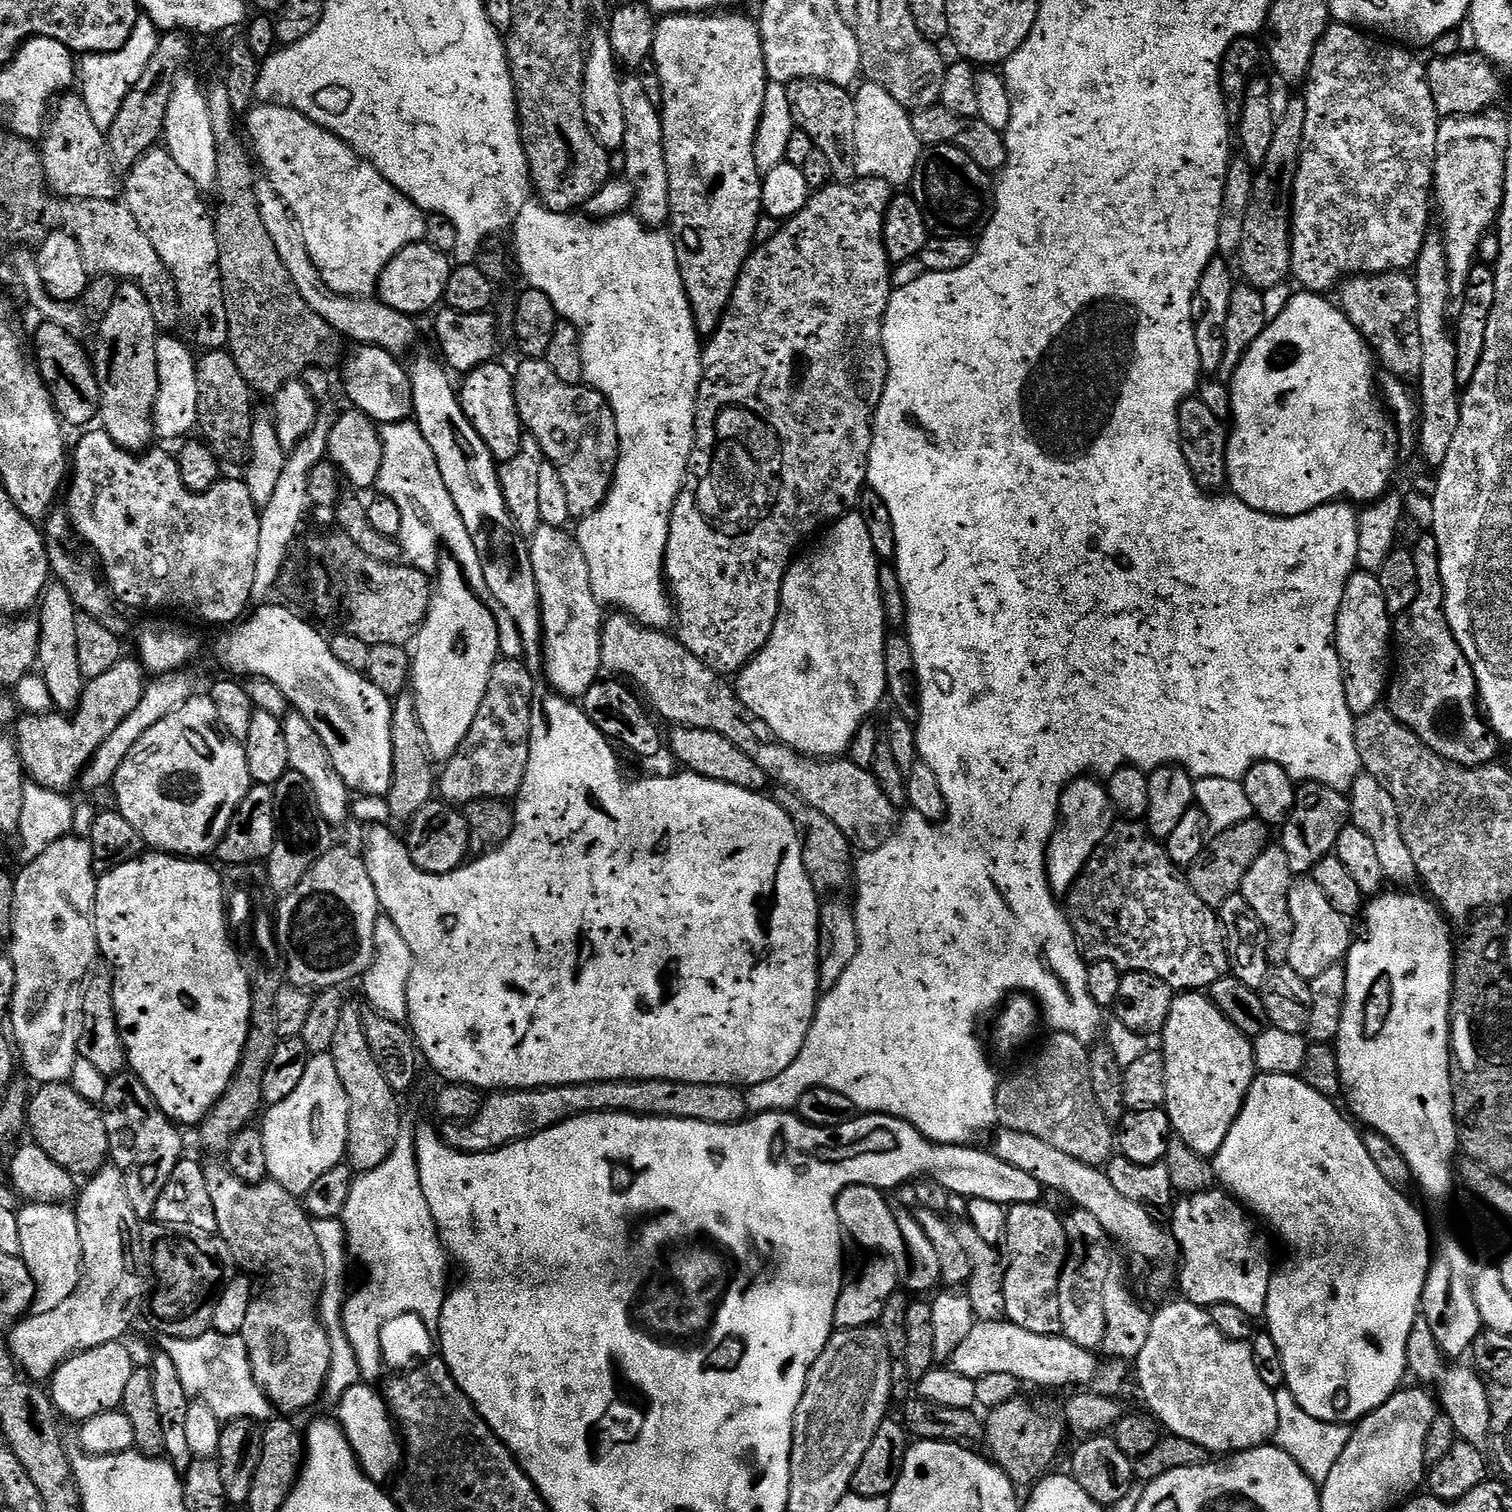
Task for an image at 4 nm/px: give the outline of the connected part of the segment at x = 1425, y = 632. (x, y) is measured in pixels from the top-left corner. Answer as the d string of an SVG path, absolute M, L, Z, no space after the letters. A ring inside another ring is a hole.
M1430 534L1424 536L1417 542L1414 547L1414 555L1416 557L1416 565L1418 566L1418 598L1414 598L1414 606L1410 606L1410 610L1406 610L1401 616L1395 617L1394 620L1394 664L1400 667L1400 672L1393 671L1390 676L1390 683L1386 689L1386 707L1388 711L1394 714L1394 718L1398 718L1398 722L1402 722L1410 730L1414 730L1414 734L1418 734L1418 738L1426 746L1430 746L1430 750L1434 750L1434 754L1438 754L1450 764L1460 764L1463 768L1477 768L1480 764L1490 764L1497 759L1496 744L1498 745L1498 737L1495 732L1490 730L1490 725L1482 715L1482 705L1478 699L1476 691L1476 679L1474 678L1474 670L1470 666L1470 662L1466 658L1466 654L1462 654L1462 646L1458 646L1458 642L1454 638L1454 634L1450 630L1450 622L1446 618L1446 610L1444 609L1444 587L1442 586L1442 574L1440 573L1440 552L1438 551L1438 542Z

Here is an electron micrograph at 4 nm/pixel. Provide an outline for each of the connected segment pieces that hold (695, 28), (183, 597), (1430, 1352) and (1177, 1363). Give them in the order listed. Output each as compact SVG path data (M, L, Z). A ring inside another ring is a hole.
M724 10L719 14L668 14L657 23L656 37L652 47L651 63L654 71L660 77L660 85L664 87L664 103L662 105L662 130L664 131L664 149L666 150L666 174L670 178L670 231L676 241L678 254L678 270L682 274L684 289L692 307L692 317L696 330L701 337L707 338L715 334L716 327L722 322L728 303L734 294L736 279L744 269L744 264L752 255L756 244L755 230L762 215L760 189L762 177L754 164L754 142L762 114L763 98L766 96L769 84L768 71L764 61L764 47L760 37L760 25L755 19L743 16L737 10Z
M103 430L92 431L85 431L81 435L85 436L77 442L76 453L73 456L71 453L70 456L70 483L66 488L66 496L68 492L66 511L69 520L72 522L72 527L76 529L77 536L96 553L97 561L102 565L104 579L113 597L123 607L125 604L128 608L181 608L182 611L189 612L194 619L205 620L208 624L235 625L249 611L252 604L254 566L258 566L258 534L260 533L261 509L256 507L247 483L243 479L228 480L228 478L222 478L213 488L206 490L204 493L188 492L182 482L182 474L173 453L148 450L139 456L135 452L127 452L125 448L119 448L114 442L114 438L110 438L110 434L106 434Z
M1417 1318L1414 1322L1414 1330L1410 1330L1410 1338L1406 1338L1406 1362L1408 1372L1416 1375L1421 1385L1431 1386L1434 1389L1443 1415L1448 1416L1450 1422L1454 1422L1457 1437L1468 1444L1487 1445L1492 1427L1489 1385L1486 1386L1480 1381L1482 1379L1480 1372L1471 1367L1459 1368L1456 1365L1459 1363L1449 1362L1446 1359L1434 1338L1434 1330L1430 1330L1430 1322L1426 1322L1423 1318Z
M1177 1298L1173 1304L1168 1304L1165 1308L1155 1310L1152 1317L1152 1325L1150 1326L1150 1336L1140 1356L1134 1360L1134 1366L1136 1366L1136 1380L1140 1383L1140 1392L1144 1395L1145 1402L1148 1403L1146 1405L1147 1411L1155 1416L1157 1421L1171 1435L1178 1438L1187 1438L1189 1442L1198 1442L1198 1446L1202 1446L1210 1454L1245 1452L1251 1448L1258 1448L1262 1444L1269 1443L1276 1435L1276 1427L1278 1426L1276 1392L1270 1386L1266 1386L1266 1382L1262 1382L1262 1377L1258 1375L1258 1370L1254 1367L1254 1354L1252 1353L1251 1343L1247 1340L1226 1338L1226 1334L1222 1334L1222 1330L1218 1330L1218 1326L1214 1326L1214 1322L1210 1322L1210 1314L1206 1308L1200 1308L1186 1299Z

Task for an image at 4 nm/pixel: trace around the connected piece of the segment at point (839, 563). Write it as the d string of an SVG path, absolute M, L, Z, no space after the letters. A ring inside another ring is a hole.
M853 510L847 516L835 521L816 542L817 544L805 556L803 554L797 555L792 563L789 564L788 570L784 574L784 581L782 582L780 609L778 610L778 618L774 622L774 630L770 630L766 646L762 646L760 653L753 656L740 669L735 677L734 687L736 695L740 697L741 705L755 719L761 720L771 730L773 737L779 740L780 743L788 744L794 751L800 752L804 756L840 758L849 751L857 730L872 716L871 712L879 706L880 699L882 701L885 699L888 691L886 686L886 666L884 665L886 625L884 623L884 611L882 610L882 598L878 590L878 574L882 564L874 550L874 542L870 542L870 534L866 530L866 522L860 517L859 511Z

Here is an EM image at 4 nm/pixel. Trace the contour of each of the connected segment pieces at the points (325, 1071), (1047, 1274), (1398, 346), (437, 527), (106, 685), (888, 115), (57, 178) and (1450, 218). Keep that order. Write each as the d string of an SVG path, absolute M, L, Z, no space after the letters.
M331 1054L312 1056L294 1094L271 1105L263 1113L263 1120L266 1166L271 1183L282 1186L291 1196L304 1197L321 1174L341 1164L348 1150L350 1102Z
M1013 1204L1008 1208L1006 1218L1006 1234L1002 1241L1004 1265L1004 1294L1002 1297L1002 1312L1009 1324L1022 1326L1022 1330L1030 1330L1030 1334L1061 1335L1060 1307L1058 1306L1058 1282L1064 1270L1066 1255L1064 1251L1070 1246L1070 1239L1064 1233L1063 1219L1055 1216L1046 1206L1039 1204Z
M1407 271L1349 276L1339 285L1338 307L1374 350L1379 367L1401 382L1415 381L1422 370L1422 334L1418 334L1418 290Z
M409 419L383 425L379 434L384 453L375 487L380 490L379 495L383 499L394 502L394 506L402 512L398 543L403 559L419 572L435 573L442 559L441 540L452 551L449 552L451 559L458 562L473 592L487 593L486 578L474 538L470 538L470 530L466 530L466 522L462 522L462 514L458 514L458 506L454 506L454 498L450 490L446 490L446 482L442 482L438 458L434 458L434 450L430 450L430 442L426 442L422 430Z
M122 658L114 666L110 666L106 674L85 683L80 704L71 715L61 714L55 710L47 714L21 715L14 725L14 739L20 751L27 779L33 784L41 784L43 788L48 788L52 792L67 793L68 787L75 780L77 783L81 779L85 766L92 760L98 746L102 746L102 742L106 742L106 738L110 738L110 734L114 734L114 730L118 730L118 726L122 726L122 722L130 718L130 713L137 708L138 702L142 702L142 694L146 687L144 676L146 677L146 669L139 659Z
M871 82L861 83L855 89L854 99L857 177L878 178L893 186L911 185L922 151L918 134L914 134L913 113L903 108L885 88Z
M64 94L51 109L46 131L39 145L45 181L55 195L70 200L115 200L121 195L122 180L112 162L107 135L94 126L83 95Z
M1489 110L1480 112L1476 116L1445 116L1441 119L1438 126L1438 142L1436 143L1436 161L1432 167L1432 179L1434 181L1434 204L1440 207L1440 224L1442 229L1442 237L1444 241L1446 262L1448 263L1448 277L1450 278L1450 290L1453 297L1460 298L1466 289L1468 289L1468 279L1472 273L1472 269L1478 263L1478 253L1480 244L1484 241L1484 237L1493 231L1494 225L1497 223L1500 215L1500 207L1504 201L1504 163L1506 162L1506 146L1510 142L1508 136L1508 124L1504 121L1504 116L1500 110Z

